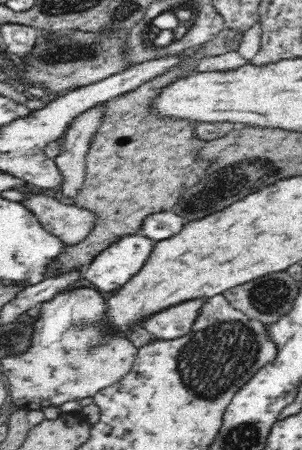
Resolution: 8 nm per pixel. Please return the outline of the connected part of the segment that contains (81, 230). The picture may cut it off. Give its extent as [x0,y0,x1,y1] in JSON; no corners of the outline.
[22,193,98,248]

